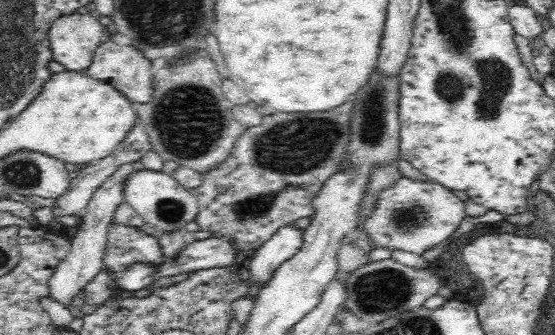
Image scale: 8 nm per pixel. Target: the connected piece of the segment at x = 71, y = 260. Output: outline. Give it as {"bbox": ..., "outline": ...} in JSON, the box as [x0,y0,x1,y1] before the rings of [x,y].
{"bbox":[51,159,146,306],"outline":[[[140,159],[128,161],[118,166],[116,171],[108,175],[108,179],[100,184],[100,187],[94,192],[88,205],[84,208],[84,223],[78,227],[75,235],[71,238],[71,251],[68,259],[64,259],[64,263],[60,263],[55,270],[55,274],[51,279],[53,297],[56,301],[68,306],[66,300],[69,297],[76,296],[76,293],[84,288],[90,279],[96,276],[96,273],[103,267],[103,260],[106,249],[108,249],[109,227],[112,224],[112,215],[118,205],[125,201],[124,192],[128,179],[136,172],[141,172],[146,167],[140,162]]]}

